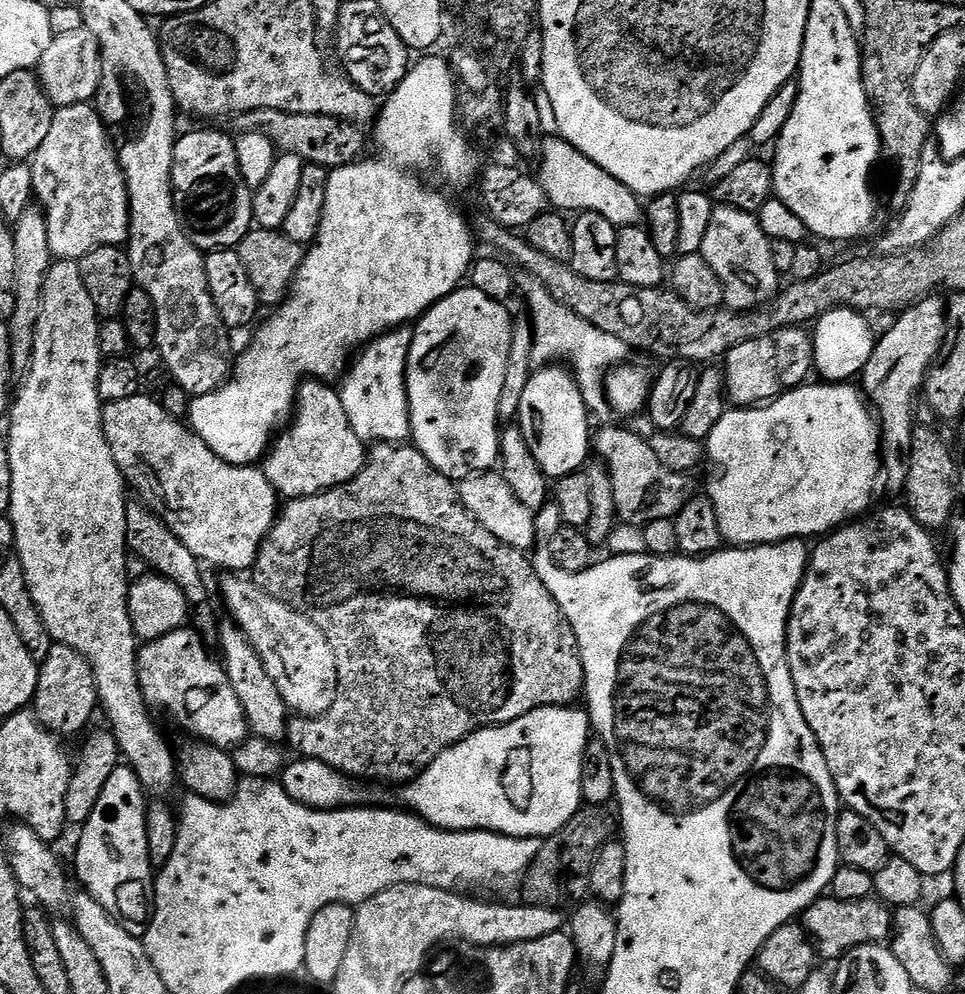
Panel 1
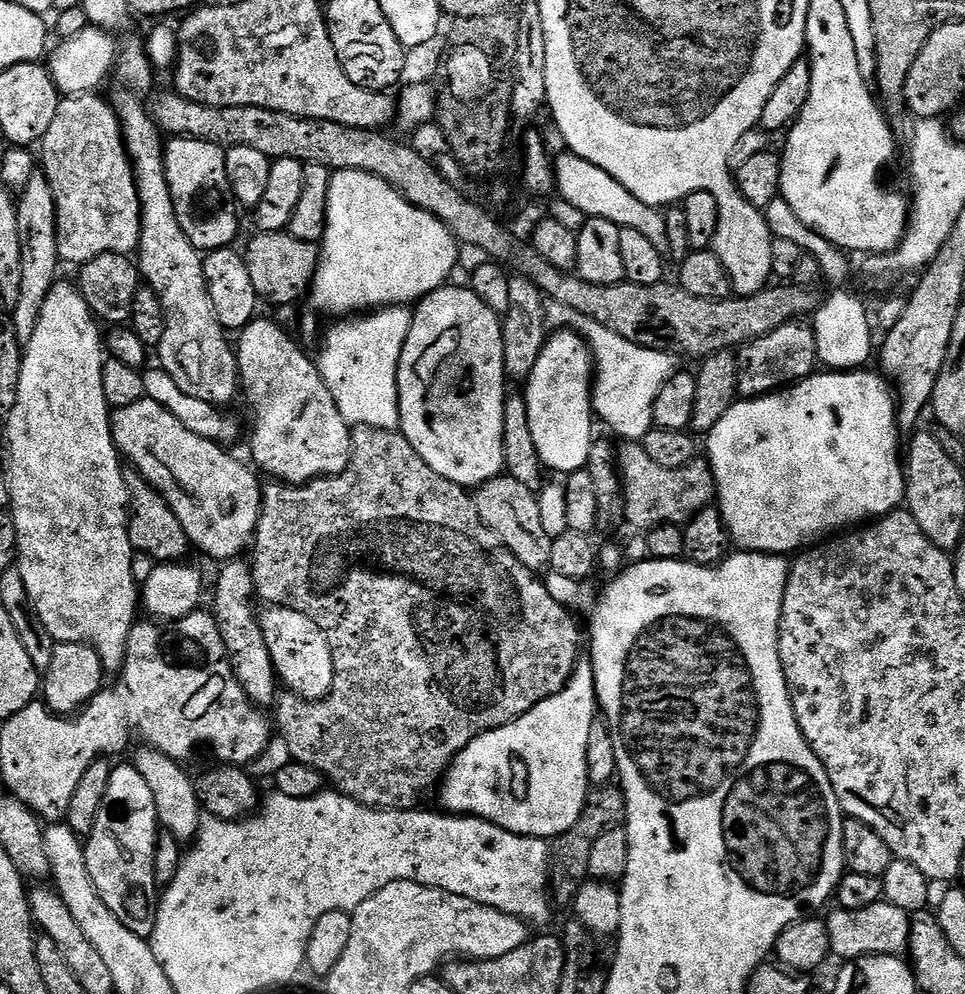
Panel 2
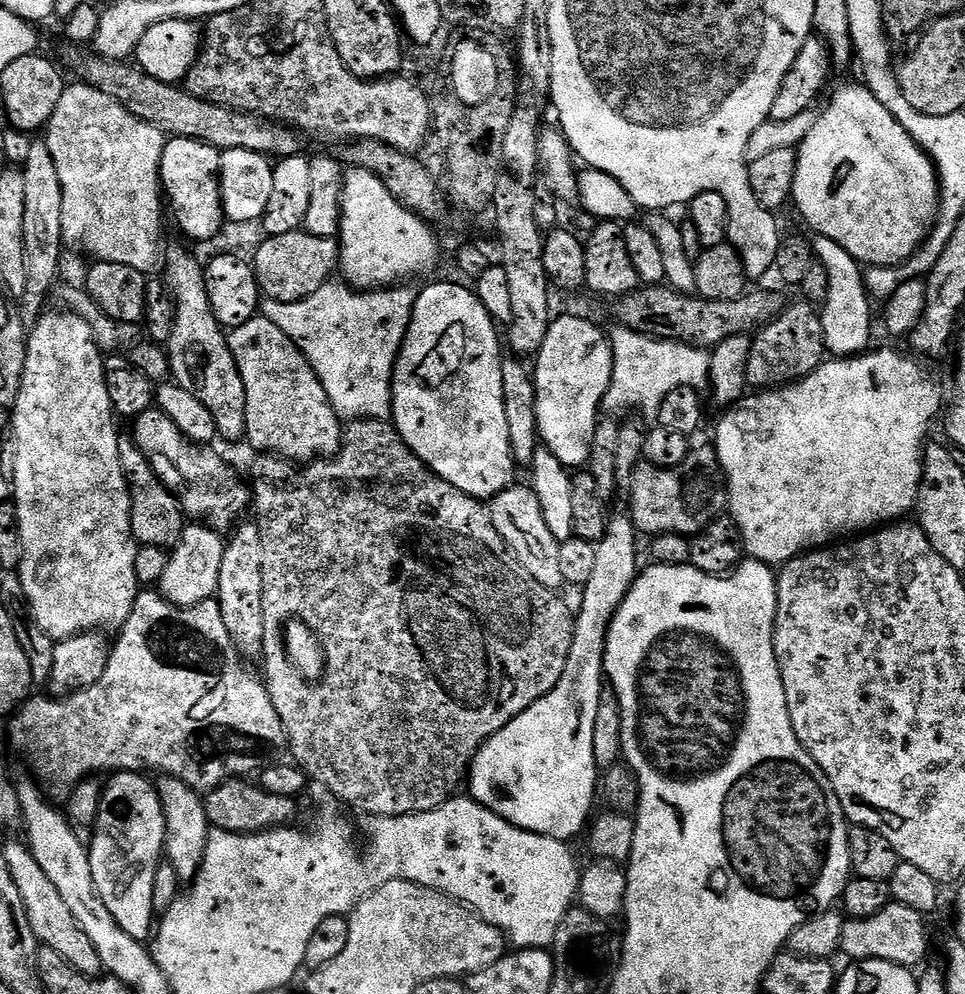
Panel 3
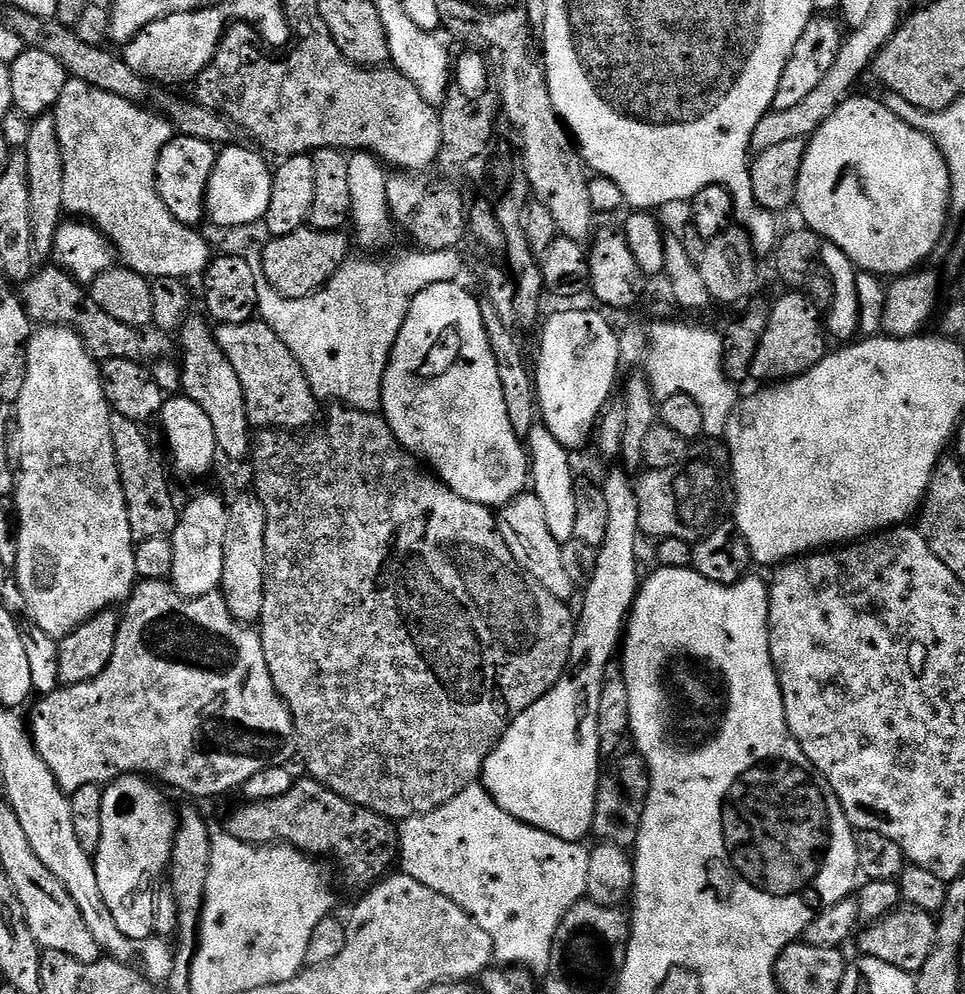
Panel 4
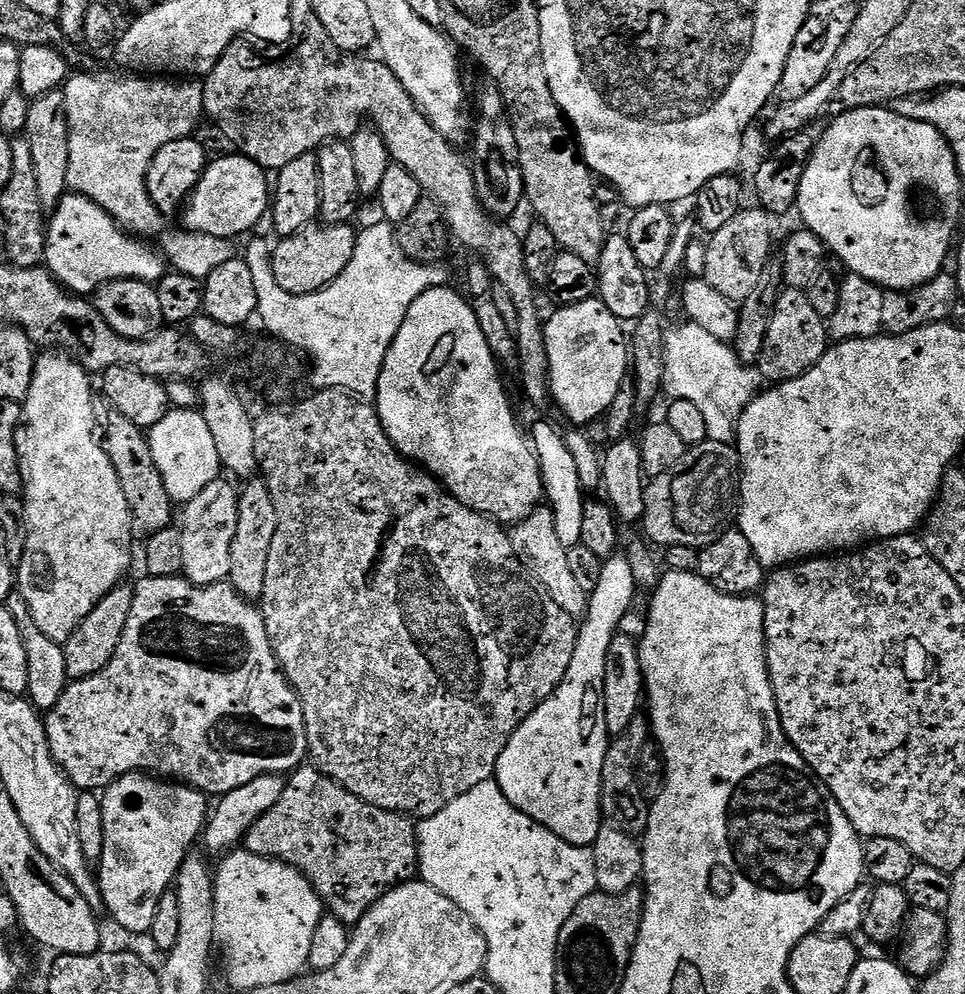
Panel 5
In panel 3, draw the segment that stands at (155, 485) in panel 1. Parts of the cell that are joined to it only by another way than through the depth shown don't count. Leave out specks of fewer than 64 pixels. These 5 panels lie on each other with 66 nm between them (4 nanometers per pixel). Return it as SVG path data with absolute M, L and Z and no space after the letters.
M149 410L131 421L132 429L130 435L135 440L136 445L146 454L148 461L152 463L153 470L158 474L158 478L171 492L175 492L180 506L184 510L185 517L196 522L203 522L210 528L215 528L217 532L224 534L229 531L243 517L243 512L250 508L250 488L236 477L236 472L212 449L212 446L205 446L203 443L192 440L165 412L159 410Z

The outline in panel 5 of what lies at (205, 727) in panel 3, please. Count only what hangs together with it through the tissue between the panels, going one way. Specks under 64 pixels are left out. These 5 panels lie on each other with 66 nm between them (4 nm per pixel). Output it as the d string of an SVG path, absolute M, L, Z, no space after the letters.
M145 575L143 579L135 581L130 622L126 622L126 630L122 630L122 642L118 642L114 658L110 658L110 662L106 662L106 666L98 670L98 674L85 680L71 681L62 698L58 698L58 706L54 706L43 717L50 752L54 762L58 762L60 769L68 775L68 781L80 792L96 792L109 788L122 776L138 772L171 778L187 784L189 788L197 788L209 797L219 798L230 790L238 790L238 786L246 786L246 782L251 782L262 774L288 774L301 767L308 756L308 739L300 693L293 688L287 674L280 669L276 652L272 648L272 639L266 630L263 611L251 599L243 598L228 582L192 584L183 575L170 578Z

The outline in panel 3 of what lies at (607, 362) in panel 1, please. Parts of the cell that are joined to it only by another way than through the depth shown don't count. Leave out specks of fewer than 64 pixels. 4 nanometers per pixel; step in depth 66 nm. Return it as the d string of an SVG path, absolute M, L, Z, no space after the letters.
M616 326L613 329L610 332L612 381L604 395L602 408L605 413L616 414L612 412L628 412L637 408L645 416L645 421L656 422L660 419L662 398L666 398L670 390L676 390L678 386L697 390L709 387L712 367L705 349L681 344L678 340L657 340L655 336L643 336L629 328Z

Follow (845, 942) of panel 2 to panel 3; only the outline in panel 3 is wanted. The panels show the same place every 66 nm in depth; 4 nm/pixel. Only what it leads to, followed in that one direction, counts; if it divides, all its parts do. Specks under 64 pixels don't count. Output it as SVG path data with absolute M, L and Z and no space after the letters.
M895 902L887 904L870 918L845 919L840 952L848 955L847 959L852 962L885 960L909 970L915 969L915 964L925 963L924 955L928 952L928 924L924 920L927 920L925 913Z

